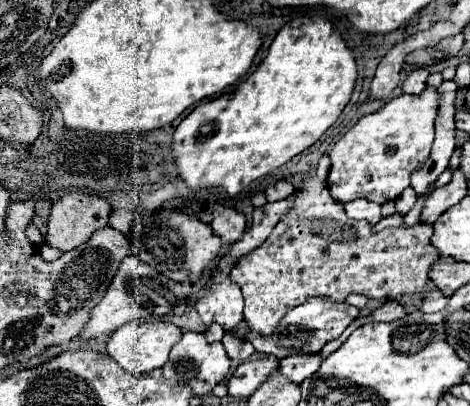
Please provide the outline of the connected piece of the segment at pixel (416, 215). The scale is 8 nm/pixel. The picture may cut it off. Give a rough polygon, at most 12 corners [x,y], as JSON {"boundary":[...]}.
{"boundary":[[418,197],[414,209],[404,217],[404,227],[420,223],[426,197]]}

